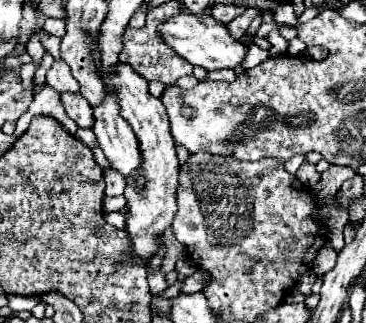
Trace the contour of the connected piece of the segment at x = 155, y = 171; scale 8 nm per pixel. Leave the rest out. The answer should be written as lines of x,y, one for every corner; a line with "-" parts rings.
129,64
117,66
115,74
107,74
103,78
109,86
117,90
121,116
131,124
139,146
141,146
141,170
137,170
137,178
145,178
145,186
137,190
135,182
127,182
127,188
123,196
127,198
127,234
131,240
133,254
149,264
149,258
157,252
157,234
165,234
165,230
171,226
173,216
177,212
177,178
179,178
179,160
175,152
175,142
169,132
169,118
165,112
165,106
159,98
149,94
145,78
137,76
135,70
131,70

